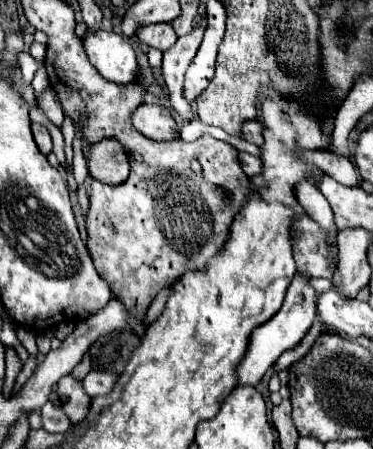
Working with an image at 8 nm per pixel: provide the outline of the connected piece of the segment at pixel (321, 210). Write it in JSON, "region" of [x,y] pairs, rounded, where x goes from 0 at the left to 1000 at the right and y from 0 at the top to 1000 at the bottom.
{"region":[[[812,403],[807,412],[796,412],[791,434],[796,434],[807,461],[818,465],[818,474],[823,474],[839,492],[850,492],[866,510],[887,510],[887,514],[903,510],[903,501],[898,501],[898,492],[893,492],[893,470],[887,470],[887,461],[882,461],[877,443],[866,439],[866,430],[861,430],[839,408]]]}

